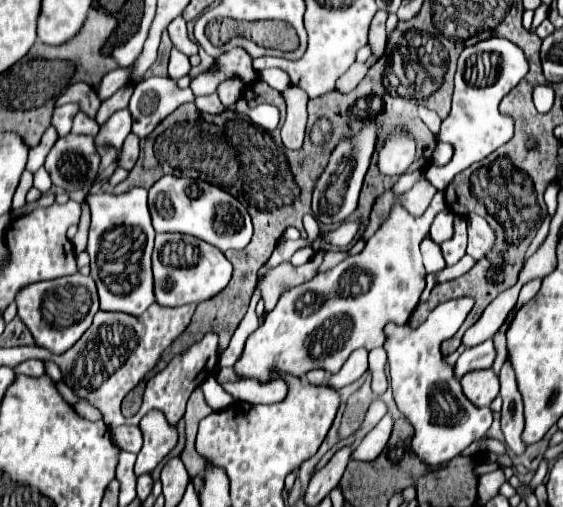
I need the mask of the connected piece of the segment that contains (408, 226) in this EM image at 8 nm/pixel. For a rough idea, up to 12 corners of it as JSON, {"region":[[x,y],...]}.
{"region":[[396,204],[360,254],[282,292],[236,376],[336,374],[382,346],[426,286],[446,208]]}

